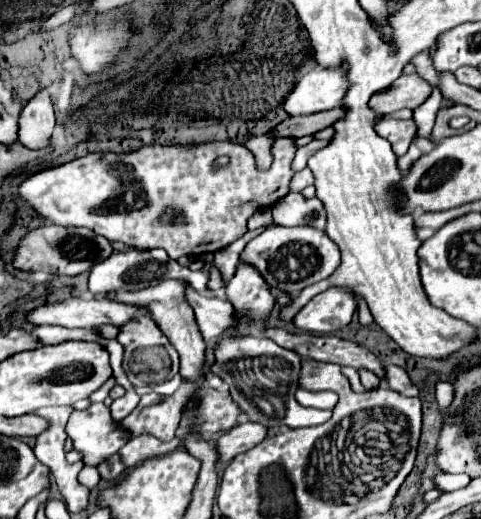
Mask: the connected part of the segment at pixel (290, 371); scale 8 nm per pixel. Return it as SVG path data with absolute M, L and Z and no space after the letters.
M223 337L217 343L215 365L211 367L211 371L219 375L225 383L229 383L233 401L249 415L249 421L253 423L265 427L305 427L321 425L331 417L331 411L299 407L299 403L295 401L295 391L299 387L301 357L295 351L279 347L267 337Z

